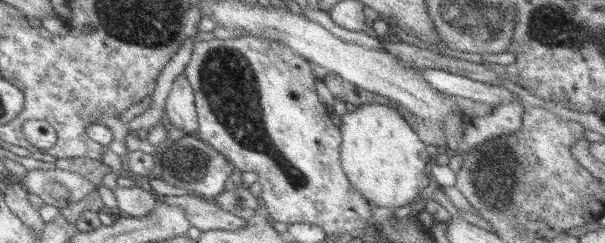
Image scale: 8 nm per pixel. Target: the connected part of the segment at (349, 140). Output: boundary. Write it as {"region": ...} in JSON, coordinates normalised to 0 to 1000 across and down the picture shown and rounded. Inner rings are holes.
{"region":[[[626,424],[600,428],[587,440],[580,465],[565,473],[562,514],[560,663],[564,695],[577,753],[608,827],[610,844],[650,856],[683,831],[698,790],[712,774],[712,733],[706,712],[712,658],[702,626],[702,593],[679,531],[679,519],[653,457]]]}

